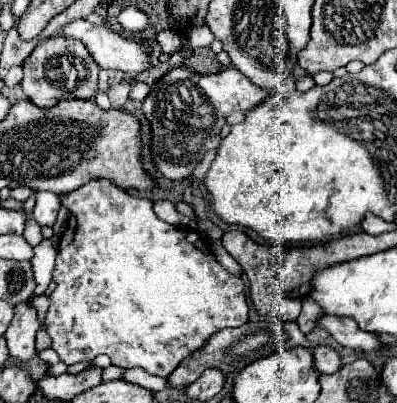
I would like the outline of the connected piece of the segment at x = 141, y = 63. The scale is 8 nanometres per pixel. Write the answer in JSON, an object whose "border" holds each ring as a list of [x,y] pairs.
{"border":[[[77,19],[67,25],[61,35],[83,41],[103,69],[119,69],[123,73],[137,75],[153,67],[151,53],[147,53],[141,43],[125,39],[119,33],[107,29],[105,25],[93,25],[85,19]]]}

